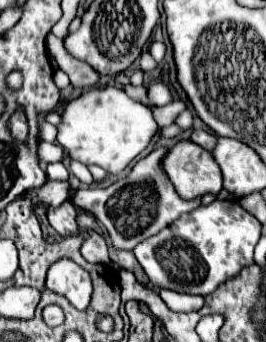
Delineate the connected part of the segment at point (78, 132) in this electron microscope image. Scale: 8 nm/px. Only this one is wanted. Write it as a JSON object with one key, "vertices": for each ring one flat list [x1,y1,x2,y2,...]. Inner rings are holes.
{"vertices":[[104,86,104,88,90,88,90,90,82,92,78,98,68,100,68,104,64,106,64,112,62,112,62,122,58,124,56,142,68,152,70,158,74,158,74,160,78,160,78,162,82,162,86,166,96,164,96,166,104,168,108,174,118,174,136,156,140,156,146,150,146,146,150,144,156,130,158,130,158,126,156,126,148,106,132,100,122,88]]}

